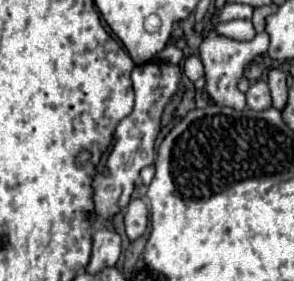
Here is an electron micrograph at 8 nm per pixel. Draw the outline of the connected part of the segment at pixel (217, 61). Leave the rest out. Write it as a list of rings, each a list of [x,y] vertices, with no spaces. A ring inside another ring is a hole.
[[[211,31],[199,49],[199,57],[201,63],[205,67],[205,87],[203,91],[207,93],[209,101],[213,101],[215,105],[225,105],[225,107],[233,107],[233,109],[245,109],[245,95],[237,89],[237,81],[243,77],[243,69],[261,53],[265,53],[269,47],[269,37],[265,33],[265,37],[255,37],[251,41],[235,41],[235,39],[227,39],[217,35],[215,31]]]

